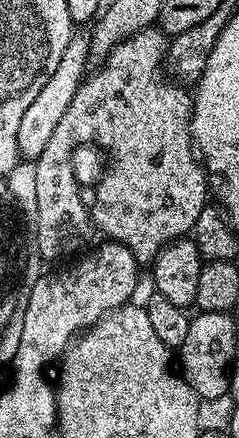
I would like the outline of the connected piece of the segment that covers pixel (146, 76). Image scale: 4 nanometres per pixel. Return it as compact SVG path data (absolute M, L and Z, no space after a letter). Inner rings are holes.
M152 27L152 28L149 28L149 29L142 29L142 30L140 30L140 32L139 32L139 33L134 33L134 34L133 34L133 36L131 36L131 37L127 37L127 38L125 38L125 40L124 40L124 41L119 41L119 42L118 42L118 43L117 43L117 44L115 44L115 46L113 46L113 47L112 47L112 49L110 49L110 50L109 50L109 51L108 51L108 52L107 52L107 56L106 56L106 57L104 57L104 58L102 58L102 61L101 61L101 64L100 64L100 65L103 65L103 66L101 66L101 67L100 67L100 69L99 69L99 70L97 70L97 71L96 71L96 73L95 73L95 74L93 74L93 72L92 72L92 73L91 73L91 74L90 74L90 75L87 75L87 76L85 76L85 77L84 77L84 78L83 78L83 81L82 81L82 82L80 82L80 84L79 84L79 90L77 90L77 91L76 91L76 94L75 94L75 96L73 96L73 99L72 99L72 102L71 102L71 103L70 103L70 104L69 104L69 107L68 107L68 110L67 110L67 111L65 111L65 113L64 113L64 114L63 114L63 116L62 116L62 118L61 118L61 120L63 120L63 125L75 125L75 133L83 133L83 137L57 137L57 131L59 131L59 127L58 127L58 125L57 125L57 126L56 126L56 128L55 128L55 130L54 130L54 132L53 132L53 134L52 134L52 136L51 136L51 138L50 138L50 140L49 140L49 141L48 141L48 143L47 143L47 144L46 144L46 146L45 146L45 148L44 148L44 150L43 150L43 152L41 152L41 155L39 155L39 157L38 157L38 158L37 158L37 159L35 159L35 160L34 160L34 162L35 162L35 166L36 166L36 167L37 167L37 170L36 170L36 196L37 196L37 211L36 211L36 212L35 212L35 214L34 214L34 215L33 215L33 217L34 217L34 220L37 220L37 223L36 223L36 225L35 225L35 233L34 233L34 229L33 229L33 239L34 239L34 237L35 237L35 239L36 239L36 241L37 241L37 249L38 249L38 251L39 251L39 253L40 253L40 255L41 255L41 256L42 256L42 257L43 257L43 258L45 258L45 259L49 259L49 260L51 260L51 261L53 261L53 260L55 260L55 259L61 259L61 258L63 258L63 257L67 257L67 256L69 256L69 255L71 255L71 254L73 254L73 253L75 253L75 252L76 252L76 253L75 253L75 254L78 254L78 253L79 253L79 252L80 252L80 251L81 251L81 250L79 250L79 249L80 249L80 248L81 248L81 247L82 247L82 246L83 246L83 245L84 245L84 244L85 244L85 243L86 243L86 242L87 242L87 241L88 241L88 239L89 239L89 237L90 237L90 235L91 235L91 217L92 217L92 219L93 219L93 220L95 220L95 225L96 225L96 227L97 227L97 228L99 228L99 229L100 229L100 231L101 231L101 232L103 232L103 233L104 233L104 234L103 234L103 235L102 235L102 236L103 236L103 237L104 237L104 238L107 238L107 239L110 239L110 240L113 240L113 241L116 241L116 242L117 242L117 243L121 243L121 244L122 244L122 245L124 245L124 246L125 246L125 247L129 247L129 251L130 251L130 252L131 252L131 253L132 253L132 254L133 254L133 255L134 255L134 256L135 256L135 260L136 260L136 261L138 261L138 262L140 262L140 263L151 263L151 262L154 262L154 259L155 259L155 257L156 257L156 255L158 255L158 254L159 254L159 252L160 252L160 251L161 251L161 250L162 250L162 249L164 249L164 248L165 248L165 247L166 247L166 246L167 246L167 245L168 245L168 244L169 244L169 242L171 242L171 241L178 241L178 240L180 240L180 239L183 239L183 238L186 238L186 237L187 237L187 236L188 236L188 234L190 234L190 233L191 233L191 232L192 232L192 230L194 230L194 227L195 227L195 224L196 224L196 223L197 223L197 215L201 215L201 211L202 211L202 210L203 210L203 209L204 209L204 208L205 208L205 207L206 207L206 205L208 205L208 203L209 203L209 186L208 186L208 184L207 184L207 171L206 171L206 168L205 168L205 166L204 166L204 164L203 164L203 162L202 162L202 160L200 160L200 158L199 158L199 157L198 157L198 156L197 156L197 150L196 150L196 148L195 148L195 142L194 142L194 141L192 141L192 139L191 139L191 106L192 106L192 104L193 104L193 97L192 97L192 94L191 94L191 93L190 93L190 92L188 92L188 90L187 90L187 93L186 93L186 91L185 91L185 90L183 90L183 89L186 89L186 88L184 88L184 86L183 86L183 85L182 85L182 84L179 84L179 83L176 83L176 82L175 82L175 81L174 81L174 80L172 80L172 78L171 78L171 77L170 77L170 76L168 76L168 74L167 74L167 73L166 73L166 72L165 72L165 69L164 69L164 65L165 65L165 54L166 54L166 52L167 52L167 47L168 47L168 44L169 44L169 37L168 37L168 34L166 34L166 33L164 33L164 32L162 32L162 31L160 31L160 30L159 30L159 29L158 29L158 28L155 28L155 27ZM88 143L90 143L90 144L93 144L93 145L96 145L96 146L97 146L97 148L98 148L98 149L101 149L101 150L103 150L103 152L104 152L104 154L105 154L105 157L106 157L106 161L105 161L105 168L104 168L104 170L103 170L103 177L102 177L102 179L101 179L101 180L99 180L99 182L97 182L97 183L96 183L96 184L95 184L95 186L93 186L93 193L95 193L95 206L93 206L93 207L92 207L92 209L91 209L91 217L90 217L90 215L89 215L89 213L88 213L88 211L87 211L87 207L86 207L86 205L85 205L85 203L84 203L84 201L83 201L83 197L82 197L82 195L81 195L81 193L83 193L83 189L82 189L82 186L80 186L80 185L79 185L79 184L78 184L78 183L77 183L77 181L76 181L76 180L75 180L75 178L74 178L74 172L73 172L73 165L72 165L72 153L73 153L73 151L74 151L74 150L76 150L76 149L77 149L77 147L79 147L79 146L81 146L81 145L84 145L84 144L88 144Z

